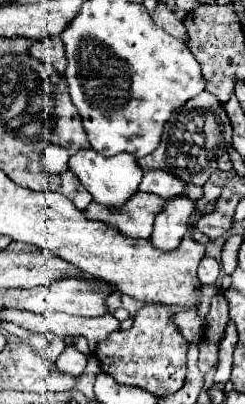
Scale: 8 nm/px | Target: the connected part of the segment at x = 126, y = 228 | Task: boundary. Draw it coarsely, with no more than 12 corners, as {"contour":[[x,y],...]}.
{"contour":[[135,194],[115,218],[107,218],[95,202],[87,218],[103,220],[131,238],[149,238],[153,220],[165,200]]}

